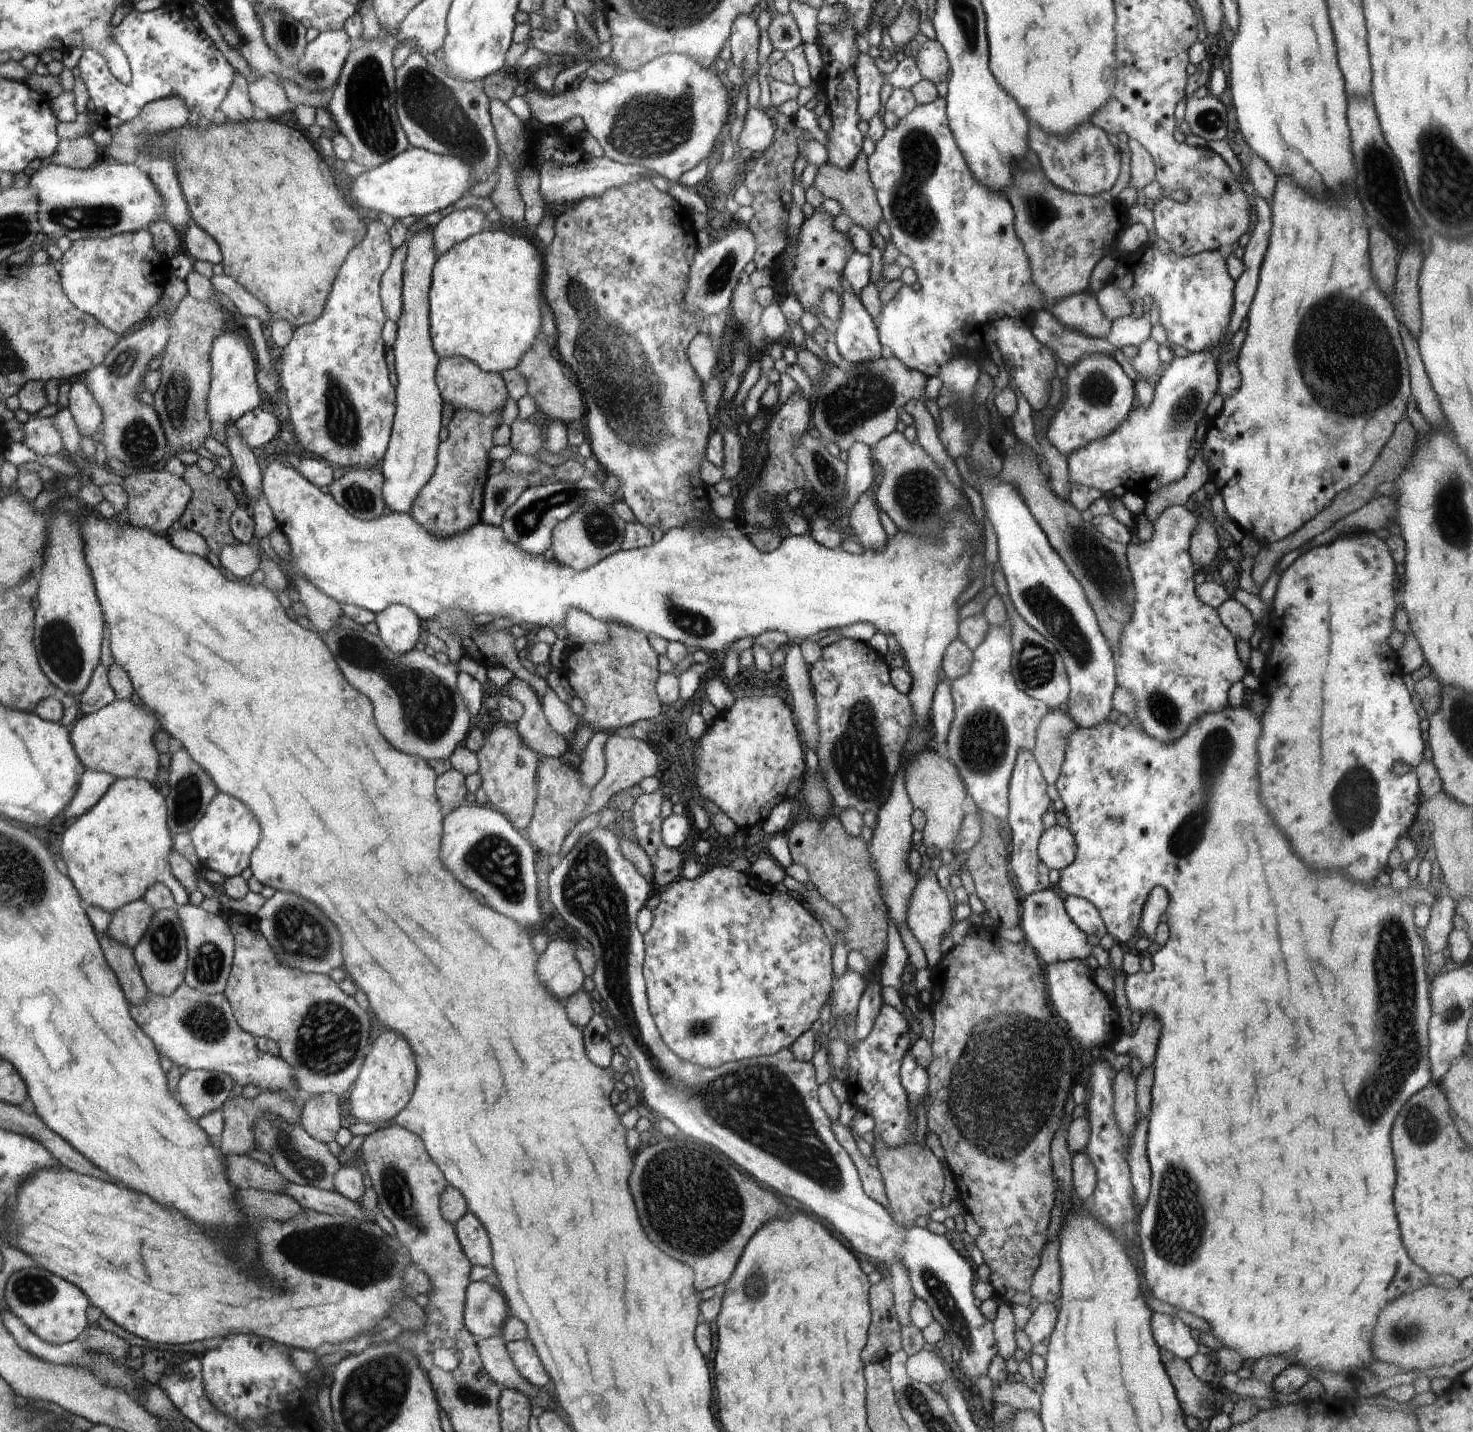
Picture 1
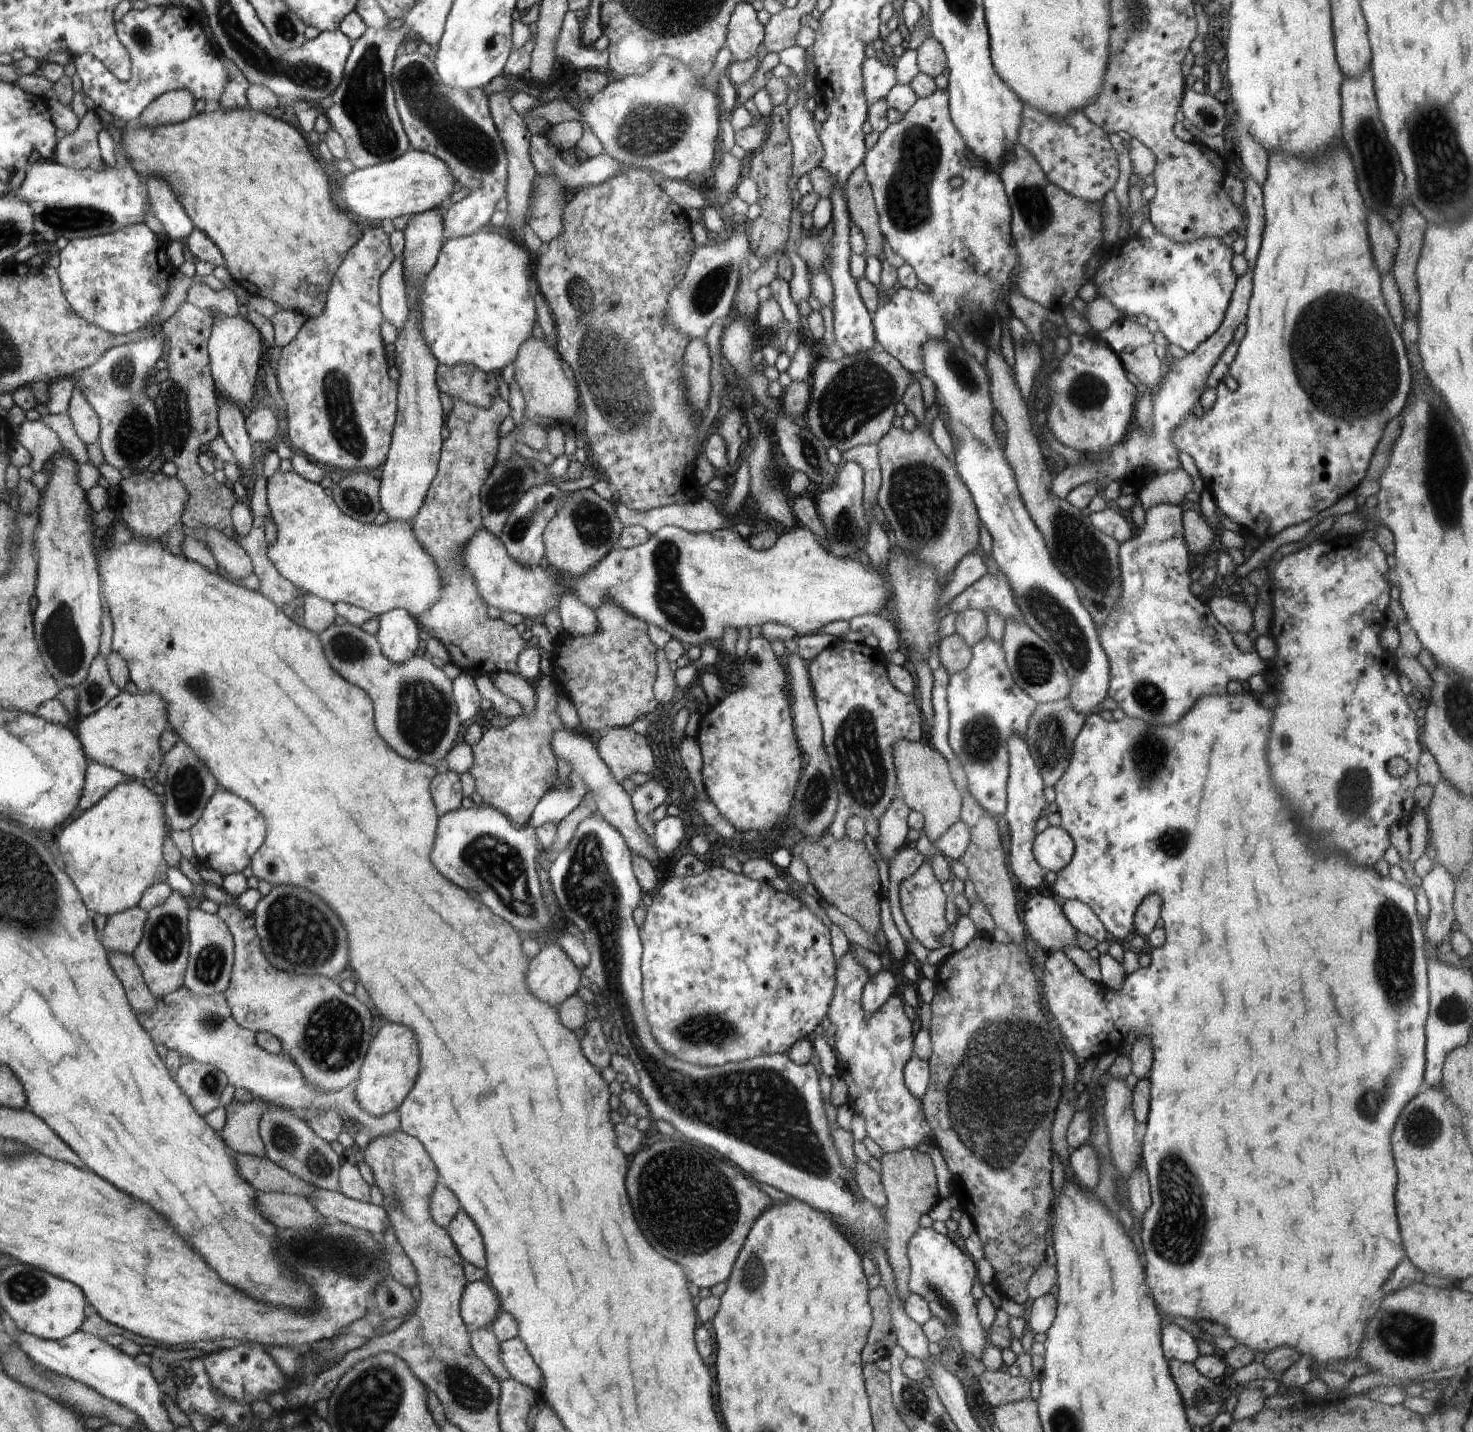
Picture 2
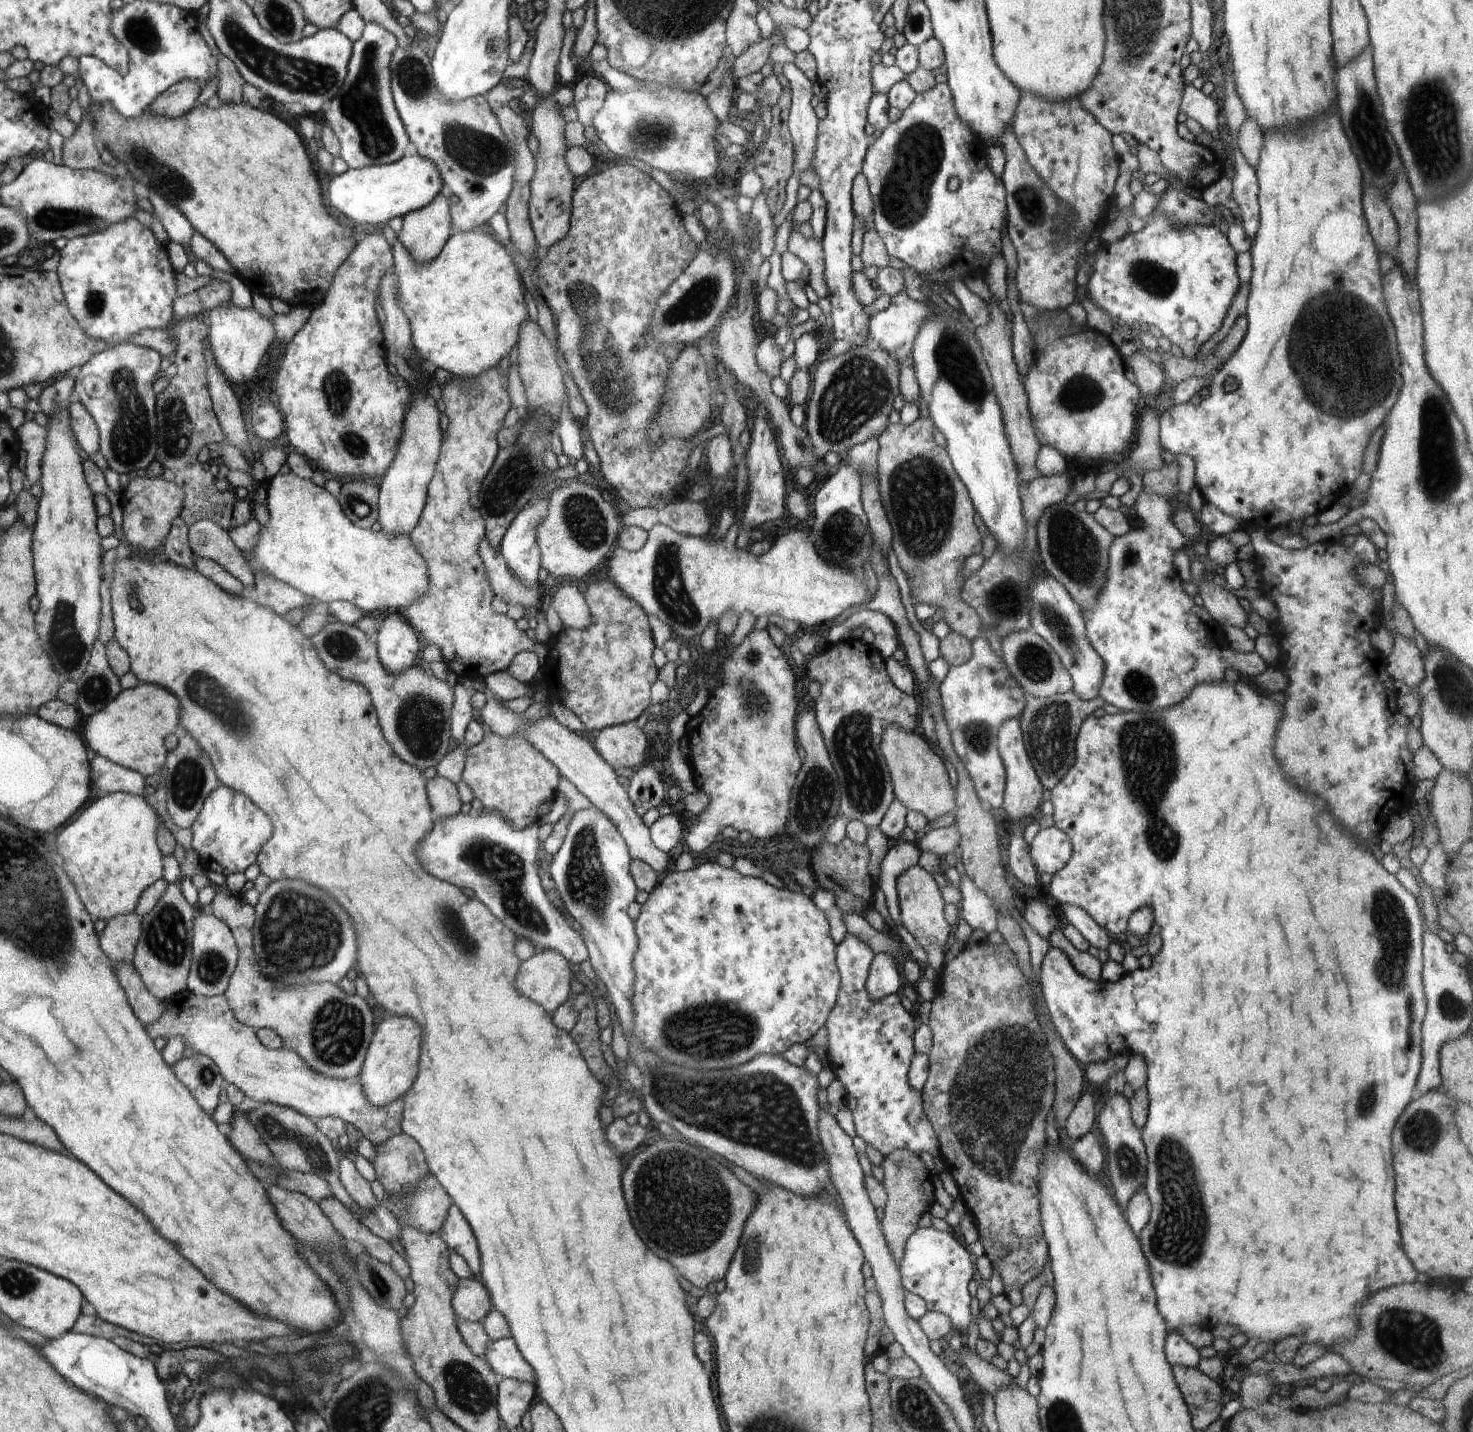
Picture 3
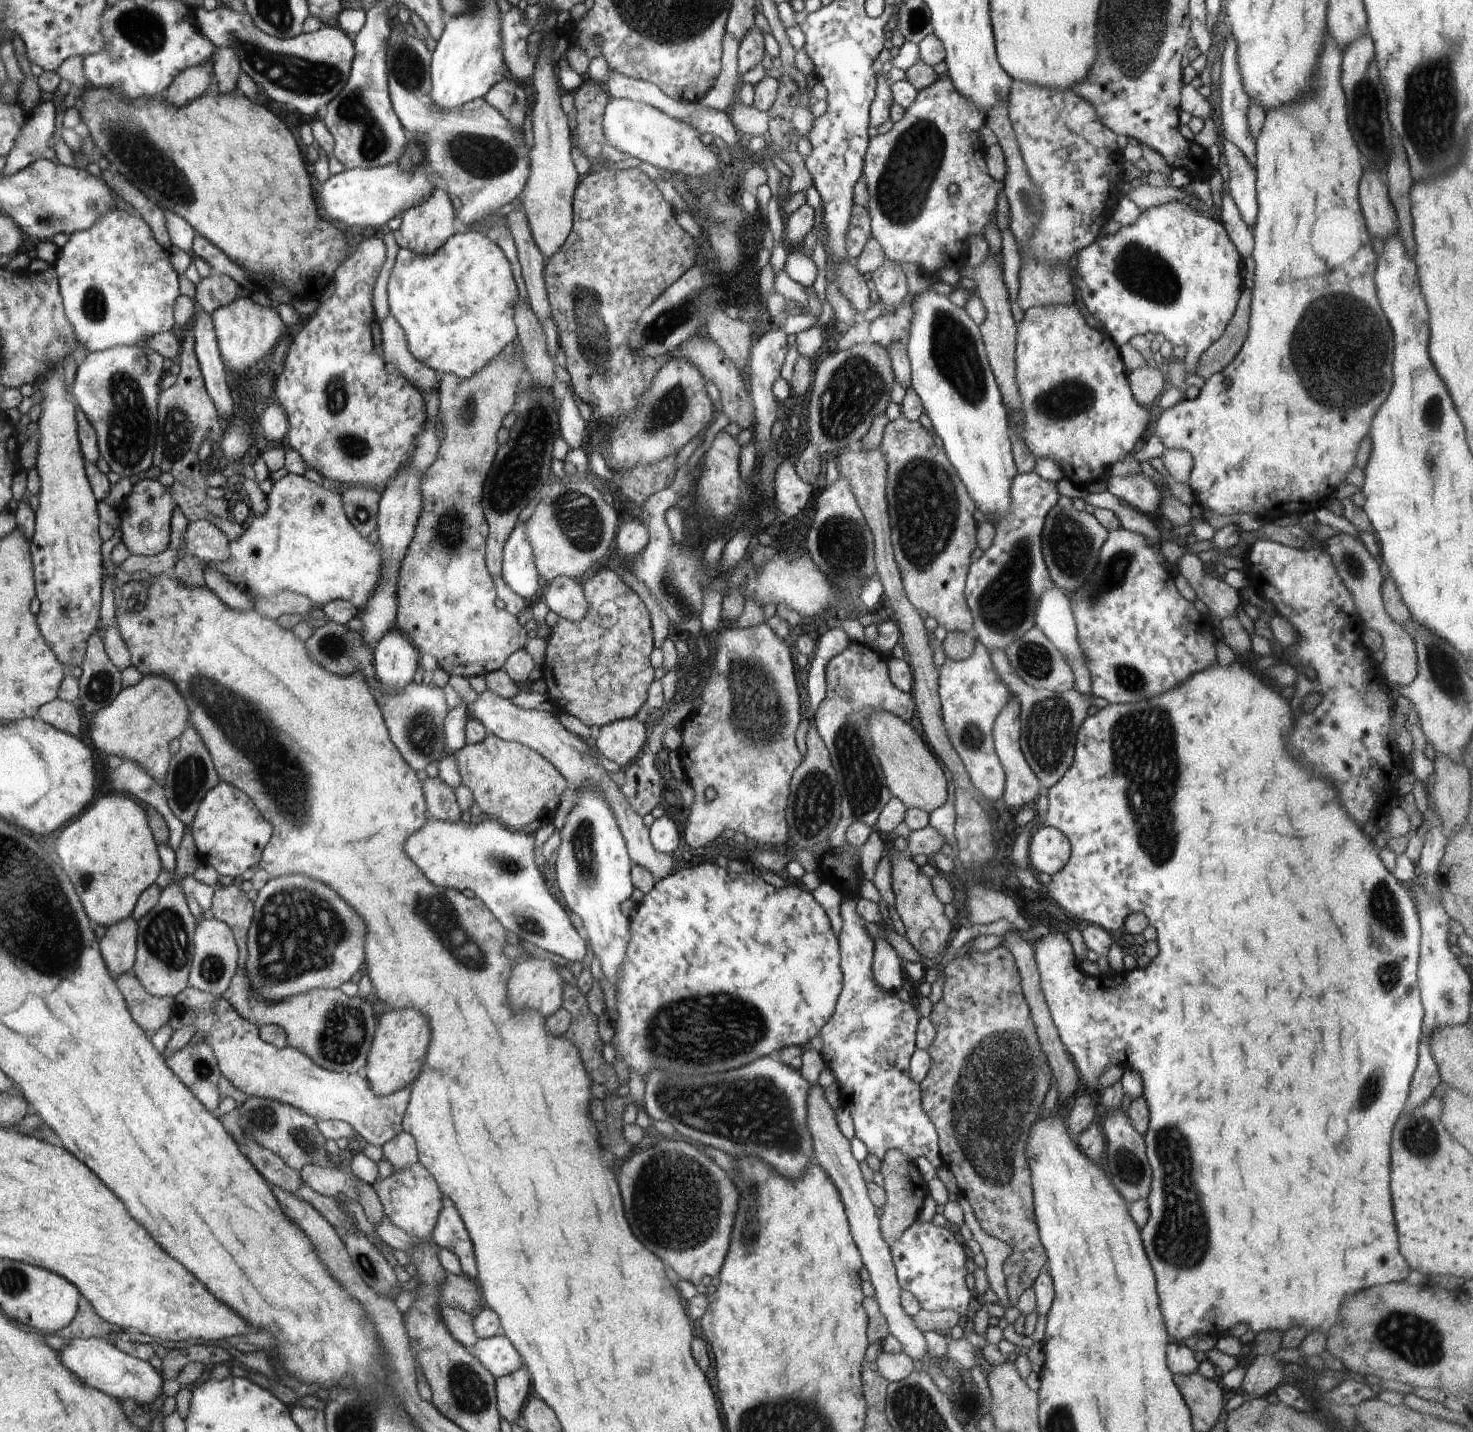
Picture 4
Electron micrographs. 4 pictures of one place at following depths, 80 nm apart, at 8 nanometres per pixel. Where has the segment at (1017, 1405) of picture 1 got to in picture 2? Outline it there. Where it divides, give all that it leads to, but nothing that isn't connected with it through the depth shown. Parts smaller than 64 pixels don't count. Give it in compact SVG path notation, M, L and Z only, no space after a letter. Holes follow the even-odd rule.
M1000 1369L999 1371L986 1370L984 1376L977 1378L986 1400L994 1409L1003 1404L1023 1401L1024 1399L1034 1400L1030 1393L1031 1382L1025 1377L1015 1377Z

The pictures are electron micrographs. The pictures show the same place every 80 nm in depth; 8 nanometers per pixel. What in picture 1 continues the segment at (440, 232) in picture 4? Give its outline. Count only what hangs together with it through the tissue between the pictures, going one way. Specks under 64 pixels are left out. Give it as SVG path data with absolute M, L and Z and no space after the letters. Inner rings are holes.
M432 226L407 241L407 257L403 268L403 307L396 321L397 335L393 350L398 384L395 387L395 415L389 445L382 459L383 497L397 513L408 513L418 493L426 486L437 465L438 434L442 400L435 381L435 370L441 359L434 350L429 333L429 290L437 256L433 245Z

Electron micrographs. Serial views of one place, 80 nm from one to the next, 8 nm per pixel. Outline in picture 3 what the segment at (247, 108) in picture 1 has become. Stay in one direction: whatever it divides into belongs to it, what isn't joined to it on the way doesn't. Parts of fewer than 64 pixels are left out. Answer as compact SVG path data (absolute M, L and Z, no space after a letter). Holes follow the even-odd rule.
M220 57L217 67L219 68L217 95L221 104L240 104L244 102L242 87L246 82L238 72L234 61Z

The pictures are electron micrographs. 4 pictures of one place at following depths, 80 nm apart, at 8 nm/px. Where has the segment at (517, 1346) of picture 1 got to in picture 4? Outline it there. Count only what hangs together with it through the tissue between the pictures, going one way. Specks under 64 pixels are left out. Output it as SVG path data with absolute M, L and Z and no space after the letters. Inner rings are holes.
M506 1336L478 1339L468 1350L496 1379L516 1372L523 1365L521 1356Z

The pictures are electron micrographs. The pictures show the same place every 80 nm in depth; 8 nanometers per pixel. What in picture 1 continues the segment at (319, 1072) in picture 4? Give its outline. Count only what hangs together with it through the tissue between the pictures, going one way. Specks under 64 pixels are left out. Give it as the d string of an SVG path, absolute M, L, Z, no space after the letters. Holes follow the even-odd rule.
M185 982L173 993L157 995L147 992L145 1001L130 1004L134 1022L152 1040L160 1056L172 1060L172 1064L188 1070L216 1071L227 1074L234 1084L260 1086L262 1091L286 1091L295 1101L304 1096L296 1088L290 1065L282 1058L258 1050L255 1038L240 1028L232 1007L224 993L209 995Z

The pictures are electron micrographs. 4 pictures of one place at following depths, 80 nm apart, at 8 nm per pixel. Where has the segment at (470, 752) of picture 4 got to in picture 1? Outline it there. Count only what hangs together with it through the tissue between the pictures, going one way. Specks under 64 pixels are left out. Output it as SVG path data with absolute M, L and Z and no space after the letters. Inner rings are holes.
M550 688L540 700L545 717L554 732L562 736L572 734L580 717L565 702L562 702ZM504 722L498 723L493 730L485 737L485 743L476 753L479 760L478 775L482 777L481 788L484 789L488 798L488 805L500 811L520 832L529 825L531 821L535 803L535 770L537 762L542 756L537 755L528 749L518 736L518 731L514 725Z

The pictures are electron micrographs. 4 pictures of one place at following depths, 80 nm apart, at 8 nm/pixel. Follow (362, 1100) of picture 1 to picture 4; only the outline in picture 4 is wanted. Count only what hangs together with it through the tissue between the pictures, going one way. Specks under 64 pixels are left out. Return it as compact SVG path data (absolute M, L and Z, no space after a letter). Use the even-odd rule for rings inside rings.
M410 1008L392 1010L380 1017L365 1067L361 1071L376 1096L392 1095L405 1089L418 1078L426 1056L428 1040L430 1028L426 1018Z

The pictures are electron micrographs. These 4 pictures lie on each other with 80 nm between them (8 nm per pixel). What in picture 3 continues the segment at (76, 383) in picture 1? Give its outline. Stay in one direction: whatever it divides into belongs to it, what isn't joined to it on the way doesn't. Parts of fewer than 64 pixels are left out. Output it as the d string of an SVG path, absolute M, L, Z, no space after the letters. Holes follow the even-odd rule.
M78 400L70 403L66 410L80 451L91 458L99 450L99 432L94 418Z

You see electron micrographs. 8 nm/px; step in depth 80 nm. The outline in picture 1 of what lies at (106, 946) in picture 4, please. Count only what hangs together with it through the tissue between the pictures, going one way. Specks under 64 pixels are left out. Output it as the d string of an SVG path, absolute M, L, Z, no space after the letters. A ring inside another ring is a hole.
M144 899L115 910L105 934L133 949L152 922L154 910Z

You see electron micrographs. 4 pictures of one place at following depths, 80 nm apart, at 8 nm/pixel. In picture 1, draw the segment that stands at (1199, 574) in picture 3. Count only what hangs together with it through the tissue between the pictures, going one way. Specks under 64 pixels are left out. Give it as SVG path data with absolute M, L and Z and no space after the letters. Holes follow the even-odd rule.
M1230 598L1217 608L1222 624L1238 641L1250 640L1256 629L1255 620L1250 611L1236 599Z

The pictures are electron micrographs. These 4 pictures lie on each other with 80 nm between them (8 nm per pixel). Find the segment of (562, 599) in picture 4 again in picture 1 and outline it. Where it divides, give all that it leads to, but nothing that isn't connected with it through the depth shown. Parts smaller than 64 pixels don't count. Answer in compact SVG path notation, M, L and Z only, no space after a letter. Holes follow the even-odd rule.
M571 609L568 611L565 627L568 630L569 639L576 645L610 642L611 628L605 622L590 616L590 613Z

